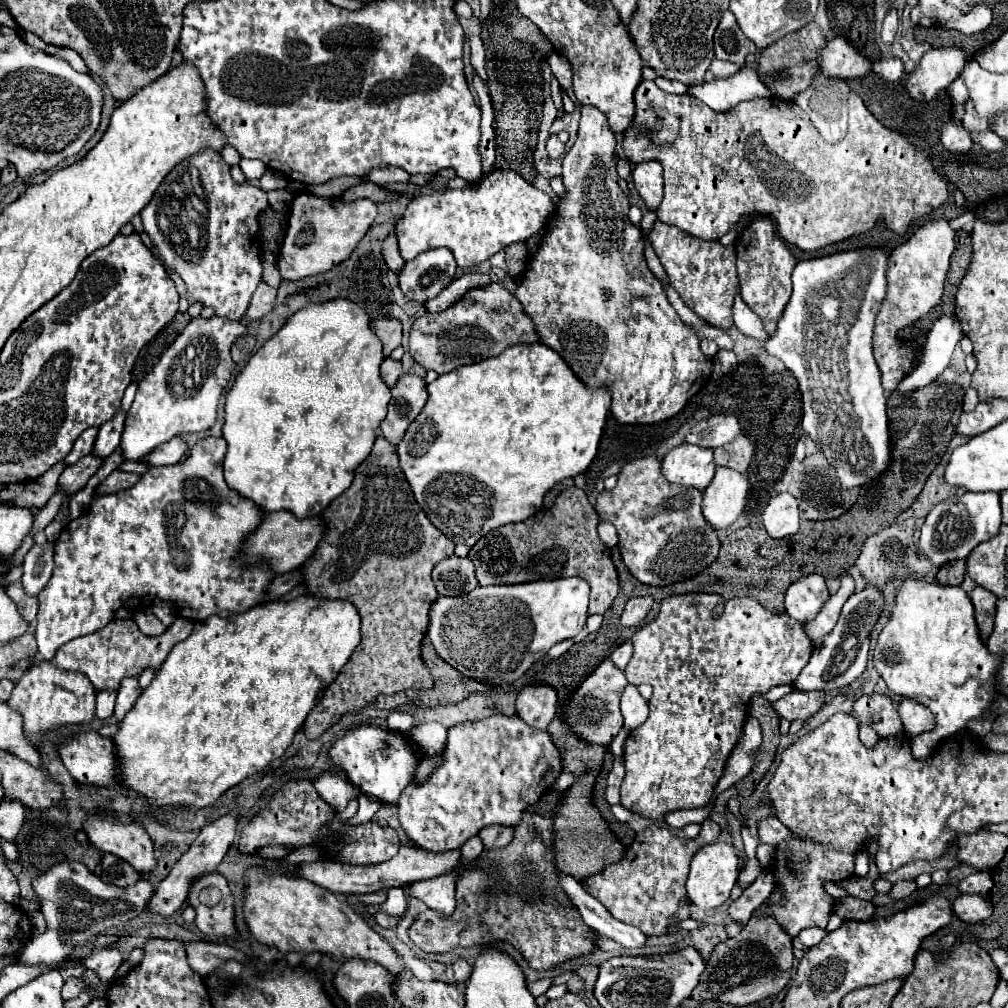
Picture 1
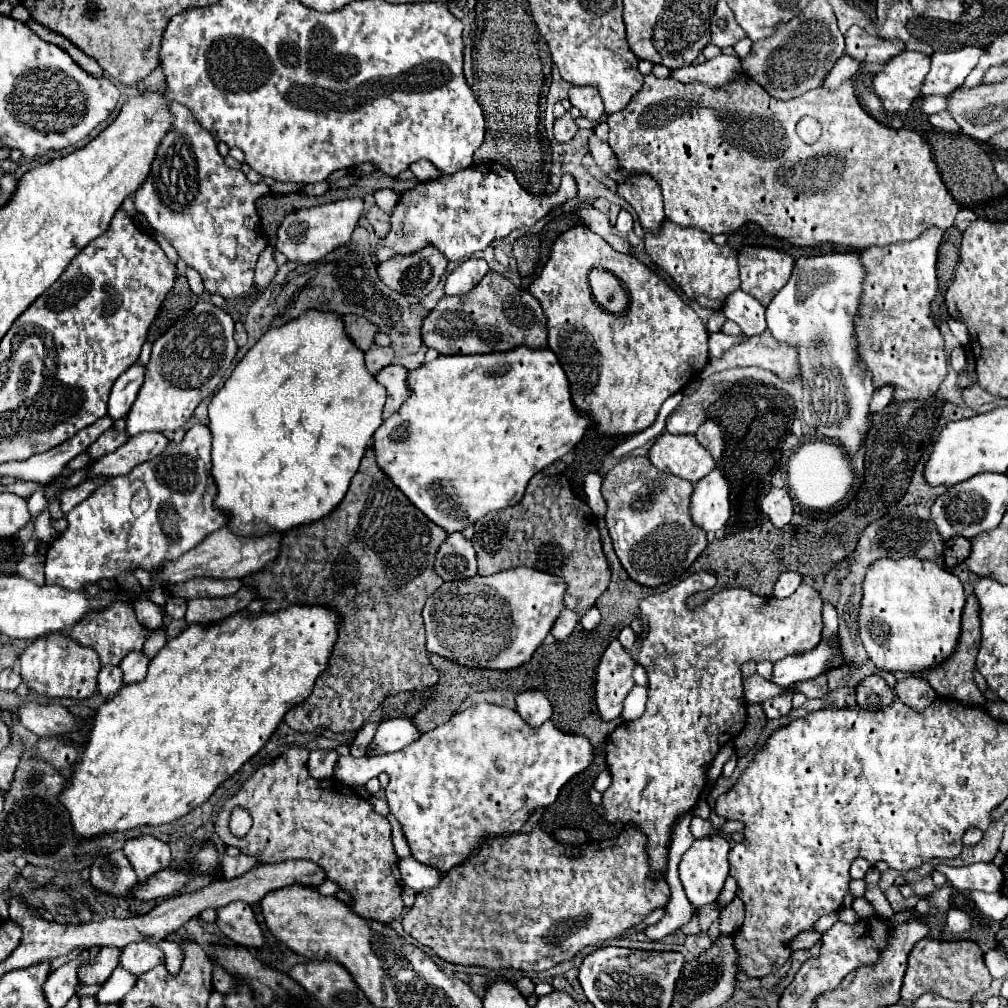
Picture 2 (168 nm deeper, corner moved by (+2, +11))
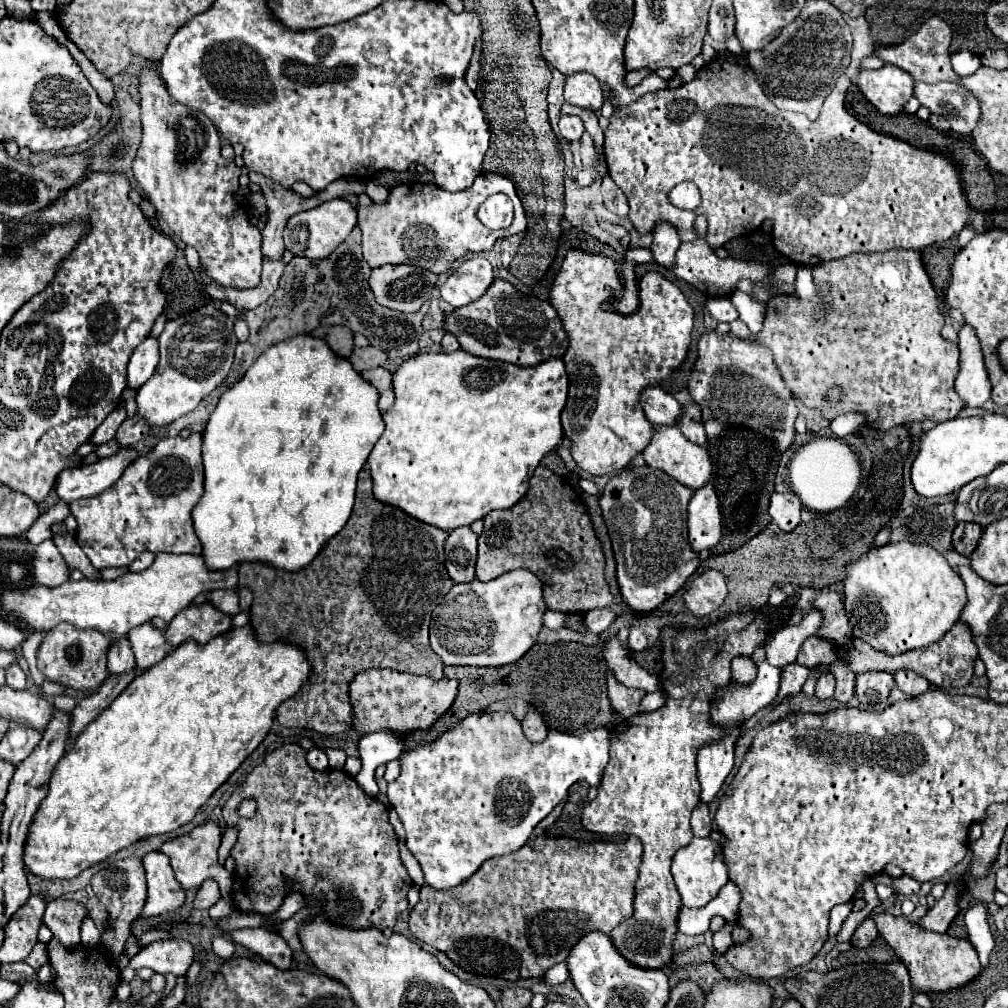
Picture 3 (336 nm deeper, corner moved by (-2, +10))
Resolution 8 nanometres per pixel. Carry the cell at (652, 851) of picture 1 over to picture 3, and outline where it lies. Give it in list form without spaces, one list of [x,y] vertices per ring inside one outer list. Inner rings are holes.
[[[538,836],[520,850],[486,860],[478,872],[450,890],[420,888],[420,902],[410,912],[410,932],[424,944],[444,952],[466,972],[504,980],[540,978],[554,964],[568,958],[572,942],[588,930],[610,932],[620,920],[632,916],[634,884],[642,858],[642,842],[628,836],[624,842],[578,842],[572,838]]]

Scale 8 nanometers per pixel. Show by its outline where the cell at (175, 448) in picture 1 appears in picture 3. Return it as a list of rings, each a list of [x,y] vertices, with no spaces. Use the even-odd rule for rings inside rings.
[[[120,448],[118,454],[110,458],[102,458],[96,464],[64,470],[64,474],[56,478],[54,490],[58,498],[66,504],[80,500],[80,498],[96,496],[104,492],[108,486],[112,486],[122,476],[124,468],[132,464],[134,460],[136,460],[136,452]]]

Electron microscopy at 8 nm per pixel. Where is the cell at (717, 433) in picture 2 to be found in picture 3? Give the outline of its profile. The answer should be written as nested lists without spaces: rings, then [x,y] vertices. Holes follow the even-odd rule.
[[[686,402],[686,404],[682,404],[682,408],[684,408],[684,414],[680,414],[676,426],[682,430],[682,434],[690,442],[706,446],[708,440],[706,440],[706,434],[704,434],[704,426],[700,422],[700,408],[694,402]]]

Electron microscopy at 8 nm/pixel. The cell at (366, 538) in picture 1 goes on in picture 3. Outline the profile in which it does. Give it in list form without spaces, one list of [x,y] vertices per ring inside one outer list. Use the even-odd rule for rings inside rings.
[[[364,466],[360,476],[358,476],[358,490],[356,490],[356,504],[354,504],[354,510],[352,510],[352,516],[350,520],[346,522],[346,526],[322,548],[322,552],[316,556],[316,560],[296,572],[296,574],[290,574],[290,572],[284,572],[284,570],[274,570],[274,568],[268,568],[264,564],[256,564],[256,562],[248,562],[248,564],[242,564],[238,568],[238,576],[240,576],[240,586],[248,586],[254,594],[254,602],[252,602],[252,608],[250,608],[250,624],[252,628],[256,630],[256,638],[258,642],[290,642],[290,644],[296,644],[298,648],[304,650],[306,658],[308,658],[308,664],[312,668],[310,672],[310,678],[306,680],[306,684],[300,688],[300,692],[288,700],[284,700],[278,708],[276,708],[276,720],[282,724],[282,726],[288,726],[288,728],[308,728],[308,730],[314,730],[314,732],[320,732],[324,736],[332,736],[332,734],[342,734],[342,732],[348,732],[352,730],[352,706],[348,706],[348,682],[352,682],[352,678],[358,674],[358,672],[364,672],[368,668],[390,668],[390,670],[396,670],[396,672],[410,672],[410,674],[424,674],[424,676],[430,676],[430,678],[436,678],[440,680],[444,674],[442,674],[442,668],[444,664],[440,662],[440,656],[434,654],[434,650],[430,648],[430,640],[428,640],[428,624],[430,624],[430,618],[432,618],[432,610],[444,600],[444,596],[448,594],[448,590],[454,586],[452,578],[448,576],[446,572],[446,566],[444,566],[444,540],[448,538],[448,532],[444,530],[438,530],[430,524],[424,524],[408,514],[404,514],[402,510],[396,510],[392,506],[386,506],[382,502],[378,502],[372,494],[372,478],[370,478],[370,472],[368,468]]]

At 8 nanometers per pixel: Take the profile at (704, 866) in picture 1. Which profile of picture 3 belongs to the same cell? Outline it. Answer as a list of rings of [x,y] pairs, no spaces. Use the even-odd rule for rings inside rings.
[[[692,838],[692,842],[680,848],[672,858],[672,876],[674,884],[682,896],[682,904],[688,908],[702,908],[706,906],[720,888],[728,882],[728,870],[722,860],[722,848],[718,842],[710,838]]]

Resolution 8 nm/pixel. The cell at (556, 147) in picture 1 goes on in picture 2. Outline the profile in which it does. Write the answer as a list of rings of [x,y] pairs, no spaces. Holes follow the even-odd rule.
[[[566,113],[566,115],[560,117],[560,119],[556,119],[556,123],[554,123],[554,137],[556,137],[558,143],[570,141],[576,131],[578,131],[578,127],[576,127],[574,117],[572,117],[570,113]]]

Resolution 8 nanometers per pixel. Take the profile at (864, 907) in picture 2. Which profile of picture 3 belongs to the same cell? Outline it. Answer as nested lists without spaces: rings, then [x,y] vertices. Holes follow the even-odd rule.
[[[886,912],[874,914],[874,922],[876,922],[880,936],[894,948],[898,958],[908,968],[912,986],[916,992],[952,990],[956,986],[964,986],[964,982],[972,982],[970,978],[976,978],[976,974],[980,974],[980,970],[982,970],[978,954],[968,940],[944,936],[938,932],[928,932],[928,930],[908,922],[904,916],[893,916]]]

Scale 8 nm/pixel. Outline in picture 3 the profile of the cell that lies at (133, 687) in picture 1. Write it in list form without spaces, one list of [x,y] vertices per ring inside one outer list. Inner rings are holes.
[[[144,622],[128,632],[128,638],[132,642],[132,650],[136,654],[136,666],[138,668],[150,668],[164,660],[166,656],[166,638],[164,632],[154,628],[150,622]]]

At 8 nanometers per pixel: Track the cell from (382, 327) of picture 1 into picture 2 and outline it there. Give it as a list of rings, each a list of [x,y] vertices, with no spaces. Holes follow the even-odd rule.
[[[344,315],[344,323],[348,329],[348,335],[362,351],[368,351],[374,345],[374,337],[378,333],[378,327],[374,323],[370,323],[366,317]]]

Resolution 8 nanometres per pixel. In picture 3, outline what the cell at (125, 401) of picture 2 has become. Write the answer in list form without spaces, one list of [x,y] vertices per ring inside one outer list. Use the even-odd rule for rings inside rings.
[[[148,336],[136,346],[128,364],[128,386],[138,390],[152,374],[158,364],[158,338]]]

